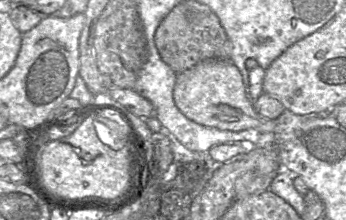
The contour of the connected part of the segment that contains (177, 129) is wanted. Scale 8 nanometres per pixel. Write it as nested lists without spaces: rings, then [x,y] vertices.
[[[150,46],[153,52],[151,62],[140,69],[134,86],[134,90],[142,97],[150,101],[155,108],[155,117],[176,139],[187,149],[195,152],[208,152],[210,148],[225,143],[240,143],[249,141],[252,144],[265,142],[262,133],[254,128],[242,131],[219,130],[212,127],[200,125],[188,119],[176,106],[173,98],[174,86],[177,74],[161,58],[156,46]]]

